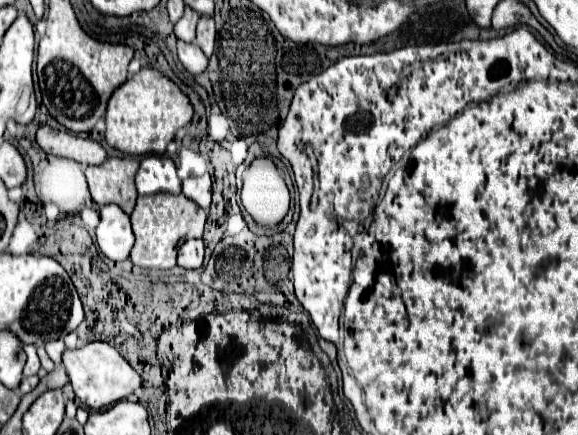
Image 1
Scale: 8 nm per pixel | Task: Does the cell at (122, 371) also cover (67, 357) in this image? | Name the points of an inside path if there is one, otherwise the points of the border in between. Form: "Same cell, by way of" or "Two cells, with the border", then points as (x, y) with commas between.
Same cell, by way of (95, 370)

